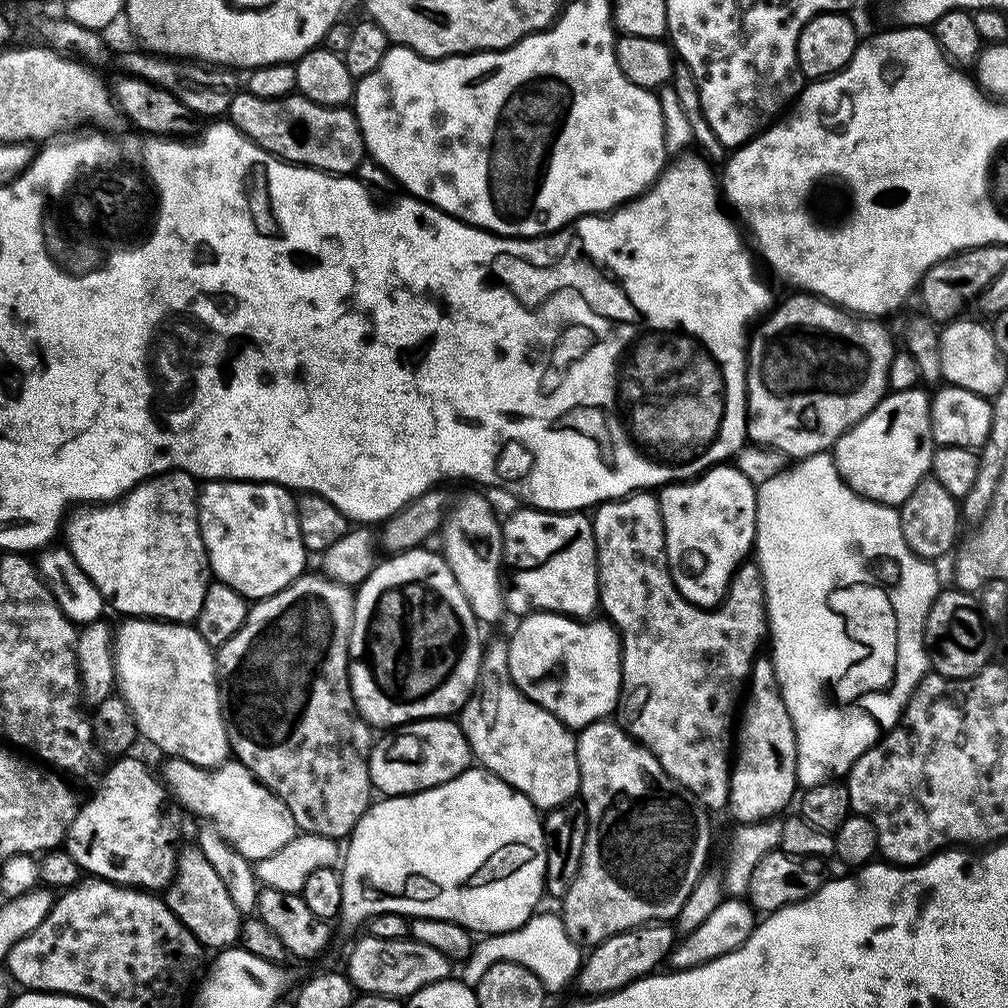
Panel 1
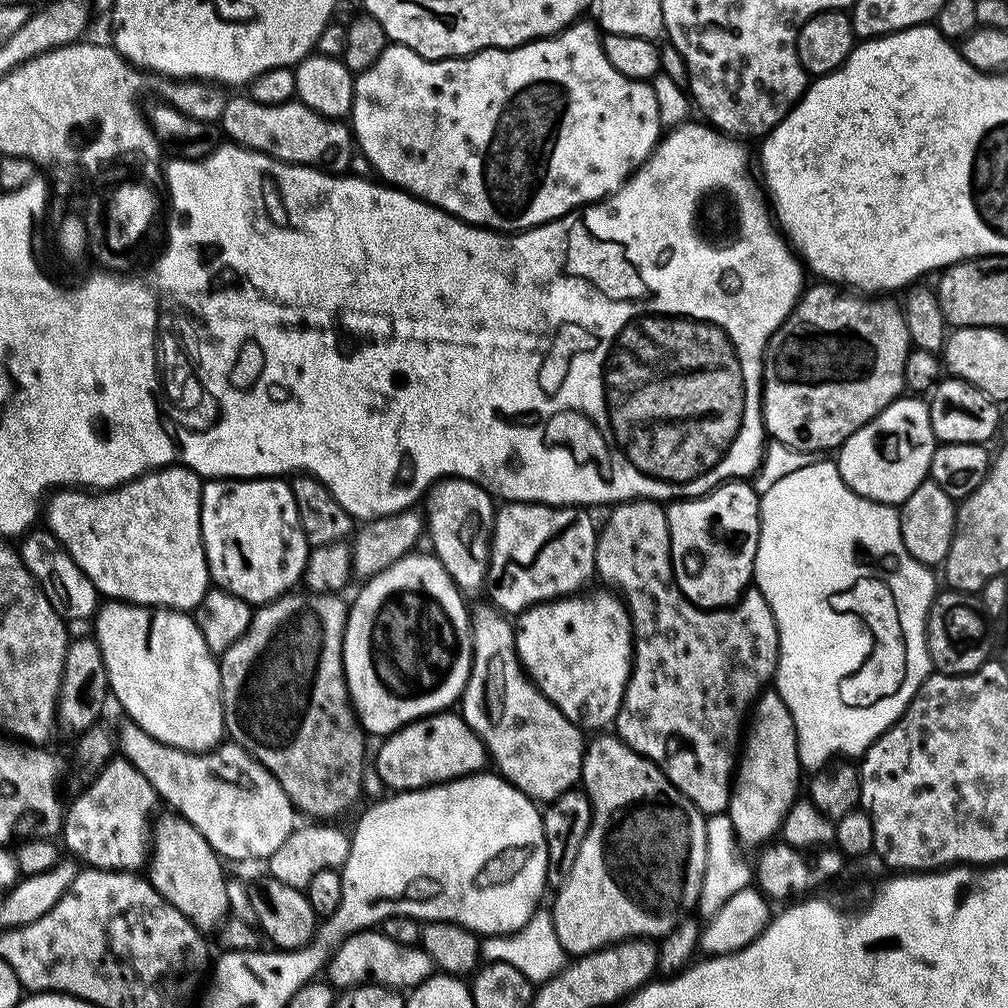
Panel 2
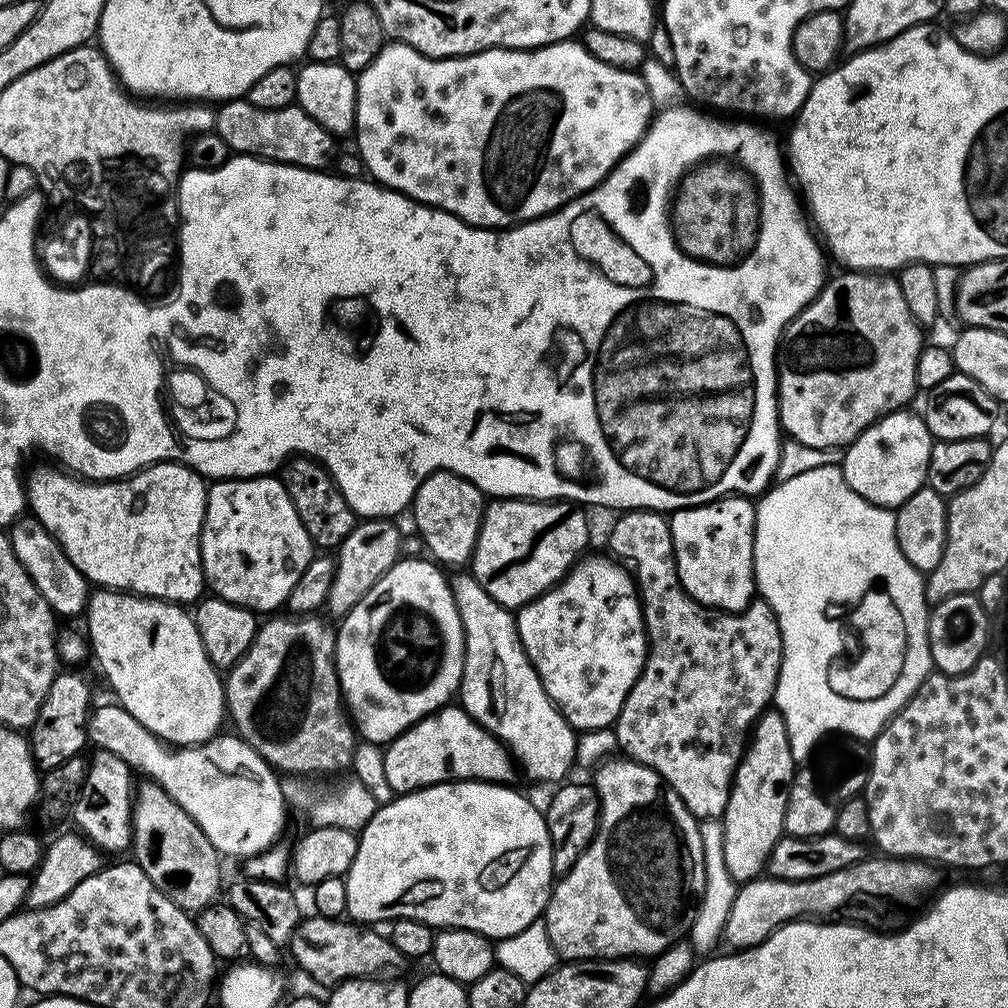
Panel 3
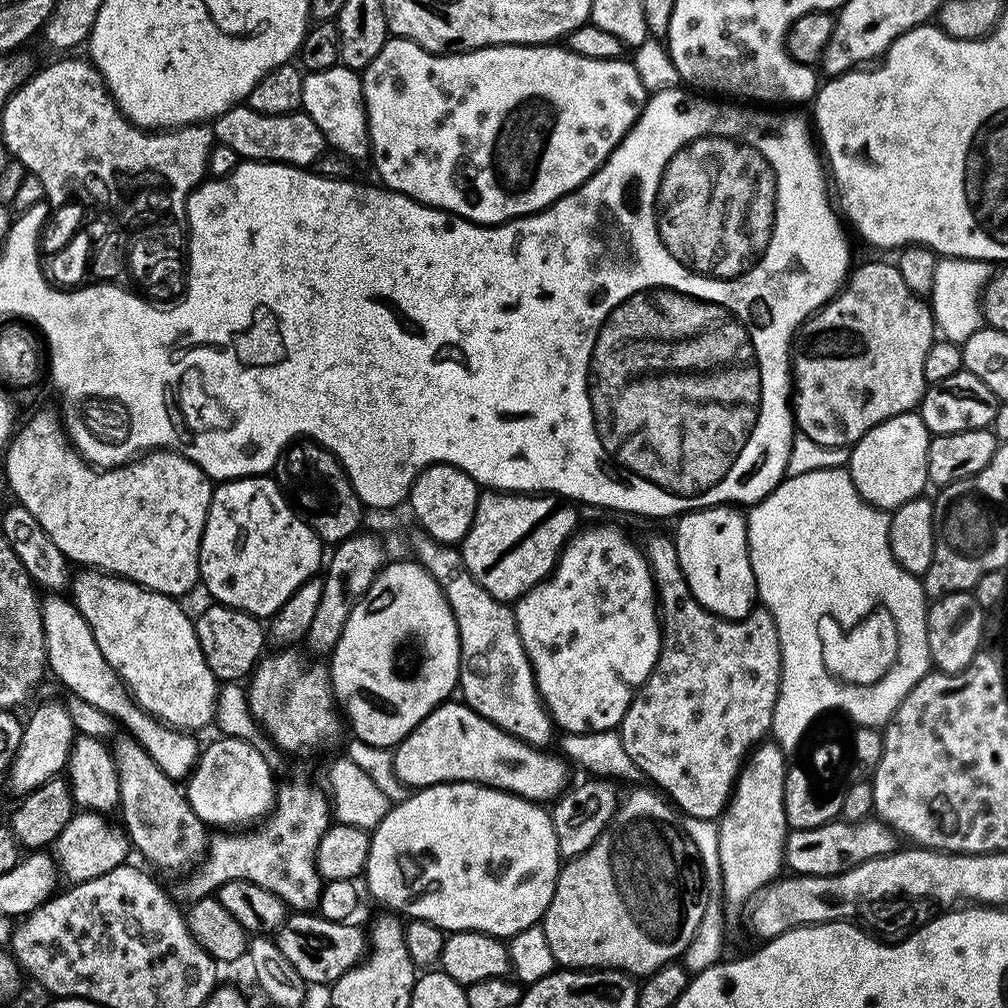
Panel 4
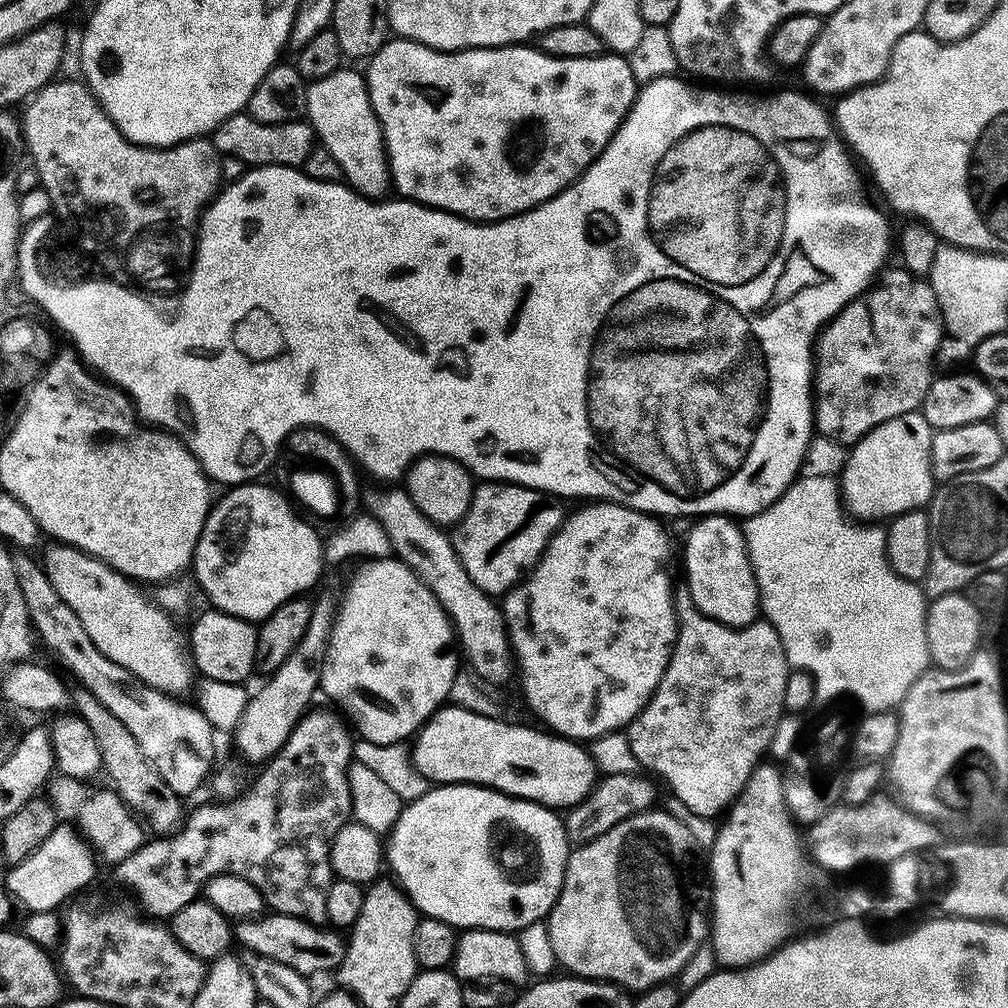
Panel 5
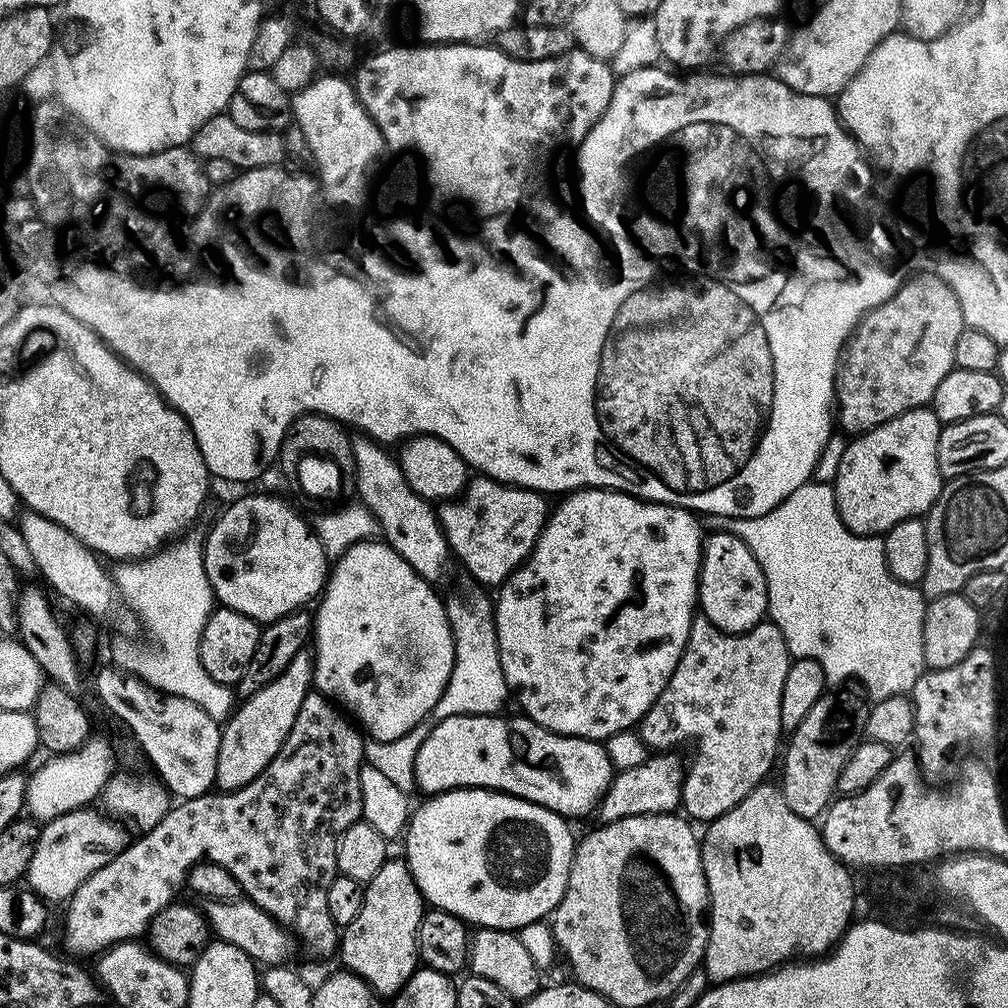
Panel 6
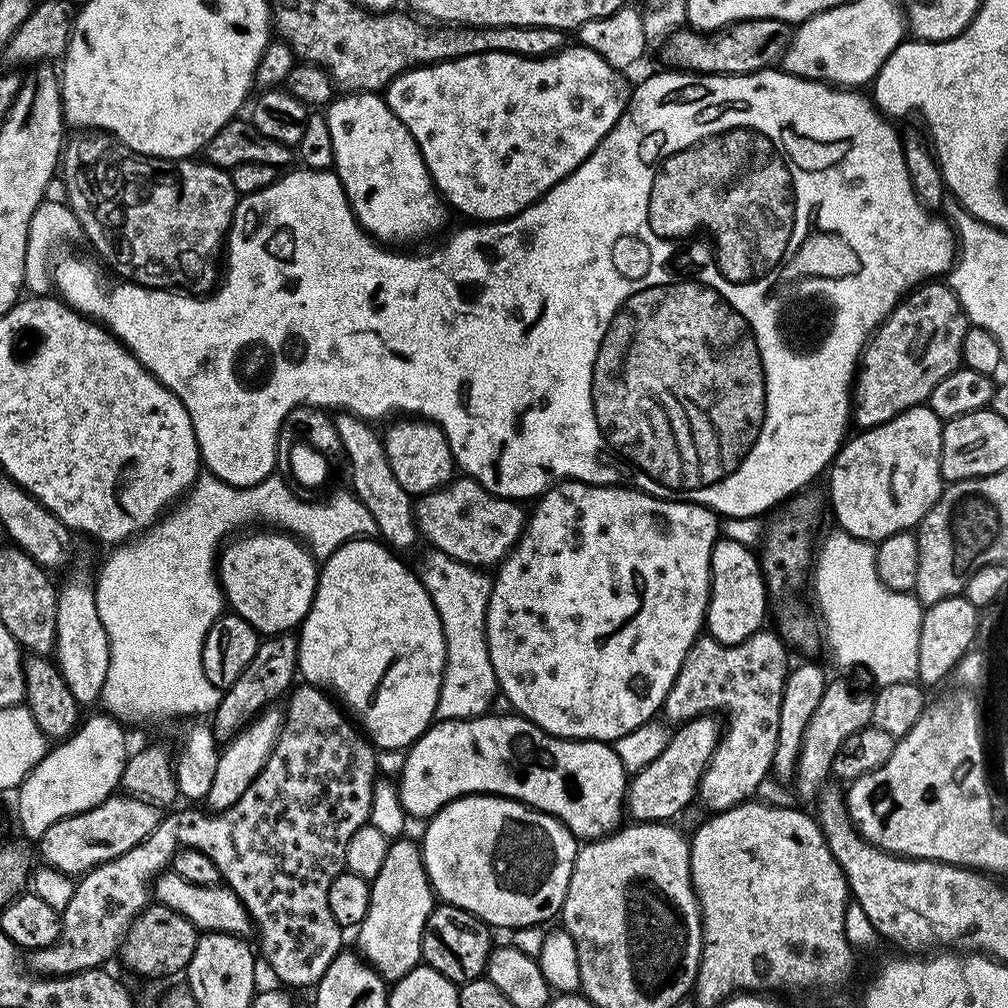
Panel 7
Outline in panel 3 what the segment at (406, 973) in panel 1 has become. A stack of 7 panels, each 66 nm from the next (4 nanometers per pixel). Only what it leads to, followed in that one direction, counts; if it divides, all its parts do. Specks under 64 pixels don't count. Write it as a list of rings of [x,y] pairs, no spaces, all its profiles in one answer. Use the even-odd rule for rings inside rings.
[[[315,914],[310,918],[301,919],[293,930],[290,948],[296,964],[304,972],[309,972],[320,984],[335,986],[344,980],[358,980],[361,978],[376,978],[381,974],[388,974],[391,968],[402,963],[398,949],[393,946],[391,939],[384,936],[372,926],[365,926],[359,922],[347,922],[337,918],[328,920],[325,916]]]

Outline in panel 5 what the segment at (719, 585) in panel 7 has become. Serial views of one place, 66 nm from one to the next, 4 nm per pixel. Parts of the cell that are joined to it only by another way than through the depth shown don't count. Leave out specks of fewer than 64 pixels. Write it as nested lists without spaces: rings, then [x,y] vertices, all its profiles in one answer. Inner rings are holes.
[[[713,514],[701,516],[688,532],[684,540],[684,576],[689,596],[694,606],[710,618],[722,622],[731,628],[744,628],[757,619],[760,607],[760,591],[756,585],[756,575],[752,573],[752,563],[748,557],[748,548],[744,544],[741,525],[731,516]]]

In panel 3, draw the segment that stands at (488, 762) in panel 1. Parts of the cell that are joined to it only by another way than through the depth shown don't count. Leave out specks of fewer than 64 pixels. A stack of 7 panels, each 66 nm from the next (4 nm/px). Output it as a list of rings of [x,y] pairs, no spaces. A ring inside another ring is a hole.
[[[471,571],[453,572],[456,573],[451,573],[450,583],[464,631],[459,707],[504,743],[515,763],[522,768],[524,764],[530,779],[563,781],[567,777],[564,775],[577,763],[577,729],[568,723],[546,694],[520,641],[513,609],[494,602],[494,598],[478,586]]]

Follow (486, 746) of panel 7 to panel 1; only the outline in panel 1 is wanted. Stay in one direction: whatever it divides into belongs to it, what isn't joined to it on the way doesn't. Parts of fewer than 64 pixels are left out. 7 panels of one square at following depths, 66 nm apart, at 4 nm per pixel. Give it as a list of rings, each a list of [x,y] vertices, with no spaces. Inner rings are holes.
[[[433,718],[430,720],[414,720],[411,724],[399,725],[395,730],[388,730],[384,736],[375,741],[372,752],[368,755],[368,769],[372,779],[373,789],[381,797],[412,796],[415,792],[425,792],[428,788],[436,788],[440,784],[450,782],[458,778],[464,772],[469,771],[473,763],[472,747],[464,737],[464,731],[459,723],[452,718]]]

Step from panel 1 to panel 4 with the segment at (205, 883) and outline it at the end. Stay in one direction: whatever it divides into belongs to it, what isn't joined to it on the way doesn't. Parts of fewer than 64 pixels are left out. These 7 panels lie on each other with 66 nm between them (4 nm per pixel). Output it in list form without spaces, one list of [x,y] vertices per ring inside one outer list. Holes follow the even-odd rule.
[[[123,739],[116,745],[113,743],[110,751],[118,776],[119,819],[124,831],[128,833],[131,847],[135,851],[137,848],[156,868],[184,868],[192,863],[195,865],[206,852],[205,823],[191,808],[185,791],[177,781],[170,779],[156,765],[144,747],[137,740]]]

